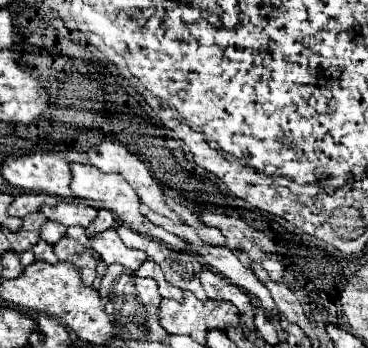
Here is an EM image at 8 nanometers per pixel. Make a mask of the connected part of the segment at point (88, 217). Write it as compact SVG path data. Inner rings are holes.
M61 200L55 208L43 206L41 212L49 220L61 222L65 226L83 226L83 228L87 228L89 222L93 222L93 206L87 206L81 200L71 200L71 202Z

